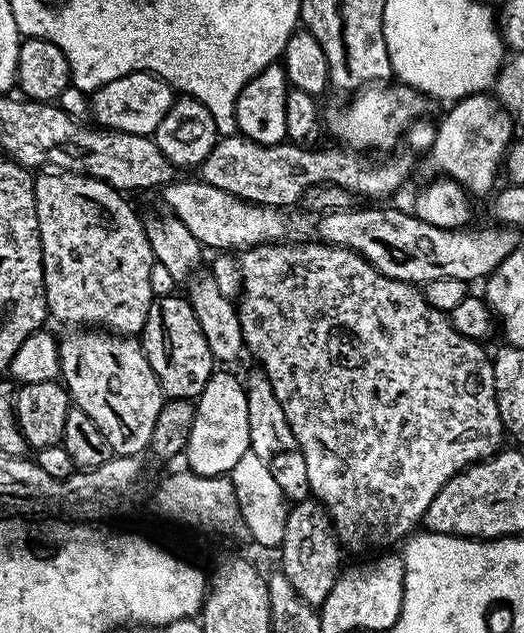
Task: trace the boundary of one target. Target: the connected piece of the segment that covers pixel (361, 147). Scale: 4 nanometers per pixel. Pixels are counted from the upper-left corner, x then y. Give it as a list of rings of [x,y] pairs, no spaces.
[[[400,81],[370,85],[356,92],[350,99],[353,100],[330,123],[328,120],[327,131],[329,127],[330,133],[338,139],[338,144],[358,153],[369,153],[372,147],[377,151],[385,151],[381,153],[392,152],[392,147],[404,140],[410,125],[426,114],[426,96]]]

